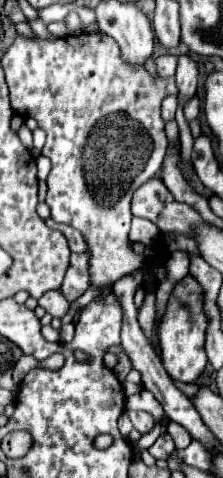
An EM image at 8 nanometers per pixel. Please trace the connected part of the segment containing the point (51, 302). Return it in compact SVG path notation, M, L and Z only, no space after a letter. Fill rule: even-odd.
M46 291L40 299L38 299L38 305L50 313L52 317L64 317L68 313L68 307L70 303L62 297L60 291Z

